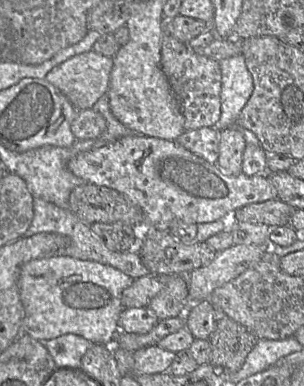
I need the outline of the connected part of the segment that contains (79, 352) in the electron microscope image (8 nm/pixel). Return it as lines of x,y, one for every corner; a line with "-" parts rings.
73,333
40,342
52,356
56,368
81,366
82,356
95,344

